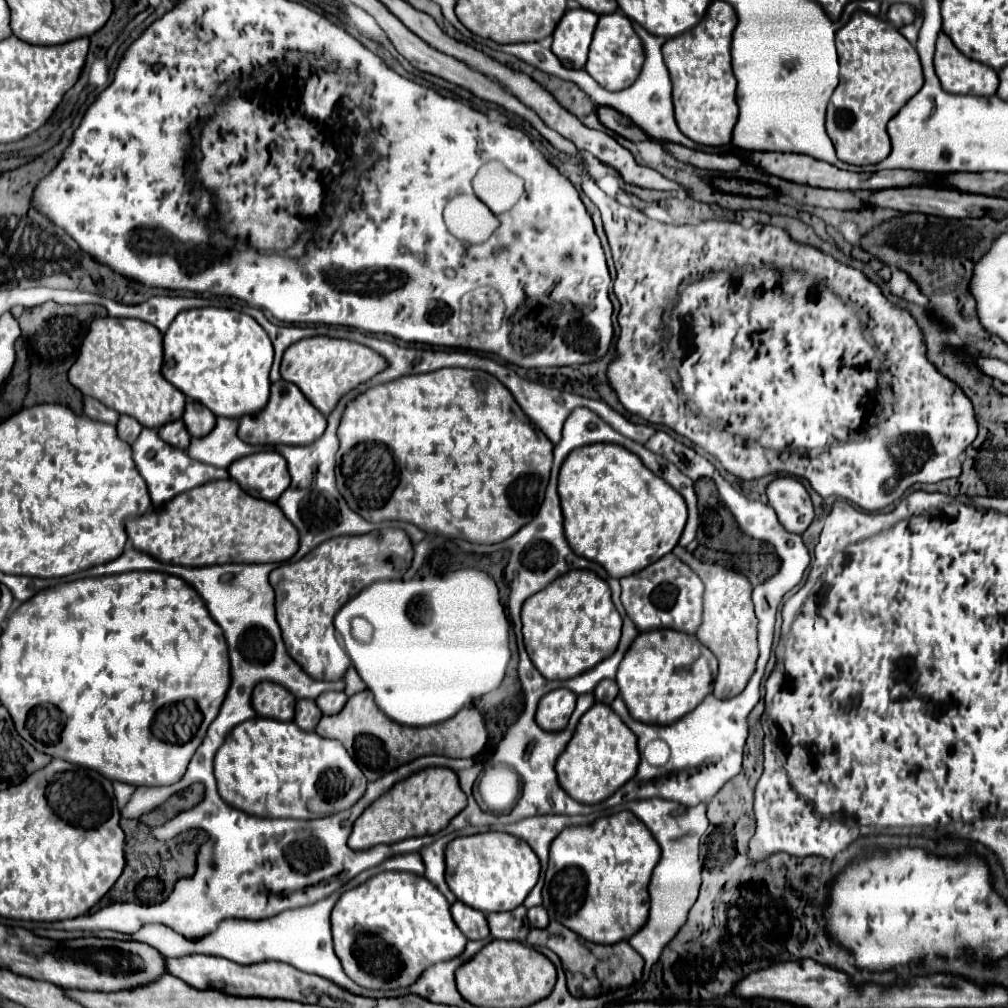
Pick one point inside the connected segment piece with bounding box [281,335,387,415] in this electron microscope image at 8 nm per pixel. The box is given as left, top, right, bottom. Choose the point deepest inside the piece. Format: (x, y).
(324, 368)

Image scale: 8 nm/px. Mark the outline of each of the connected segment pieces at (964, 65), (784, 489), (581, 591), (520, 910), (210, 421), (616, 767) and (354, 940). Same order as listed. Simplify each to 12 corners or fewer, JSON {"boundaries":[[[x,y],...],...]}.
{"boundaries":[[[939,33],[935,73],[947,93],[993,95],[997,71]],[[795,477],[773,479],[767,499],[787,531],[811,525],[813,503]],[[593,571],[523,603],[525,649],[565,681],[615,651],[621,615]],[[525,907],[487,915],[491,937],[525,941]],[[187,401],[183,421],[191,437],[215,427],[215,415],[197,401]],[[605,703],[557,759],[561,787],[601,803],[639,767],[637,737]],[[383,871],[333,907],[357,985],[407,989],[463,953],[447,899]]]}

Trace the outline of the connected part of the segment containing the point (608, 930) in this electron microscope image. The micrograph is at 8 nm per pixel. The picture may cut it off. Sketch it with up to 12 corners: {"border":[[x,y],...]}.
{"border":[[631,811],[551,843],[543,907],[589,943],[629,939],[661,857]]}

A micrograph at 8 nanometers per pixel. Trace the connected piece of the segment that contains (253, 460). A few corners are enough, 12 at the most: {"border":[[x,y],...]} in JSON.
{"border":[[277,451],[247,455],[227,471],[247,493],[273,503],[289,485]]}

